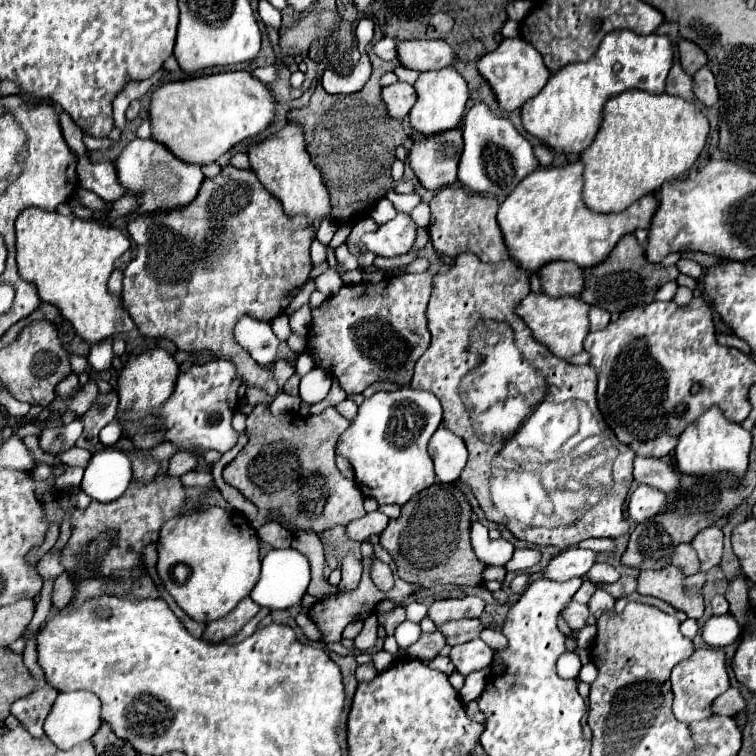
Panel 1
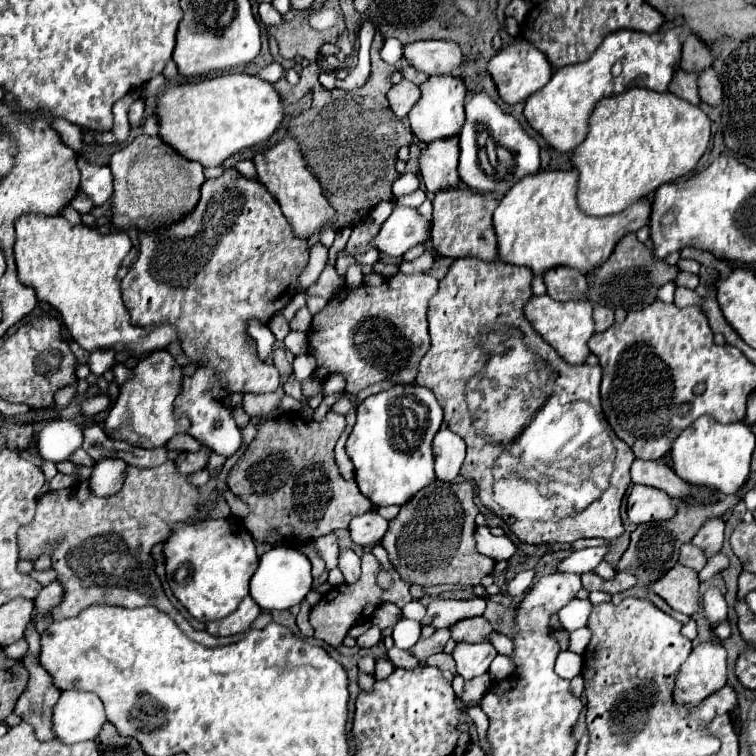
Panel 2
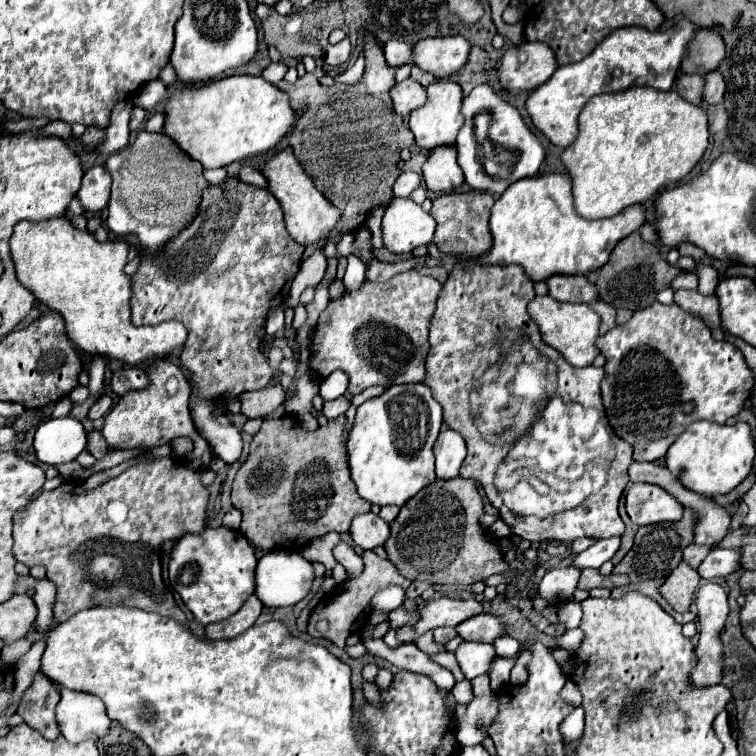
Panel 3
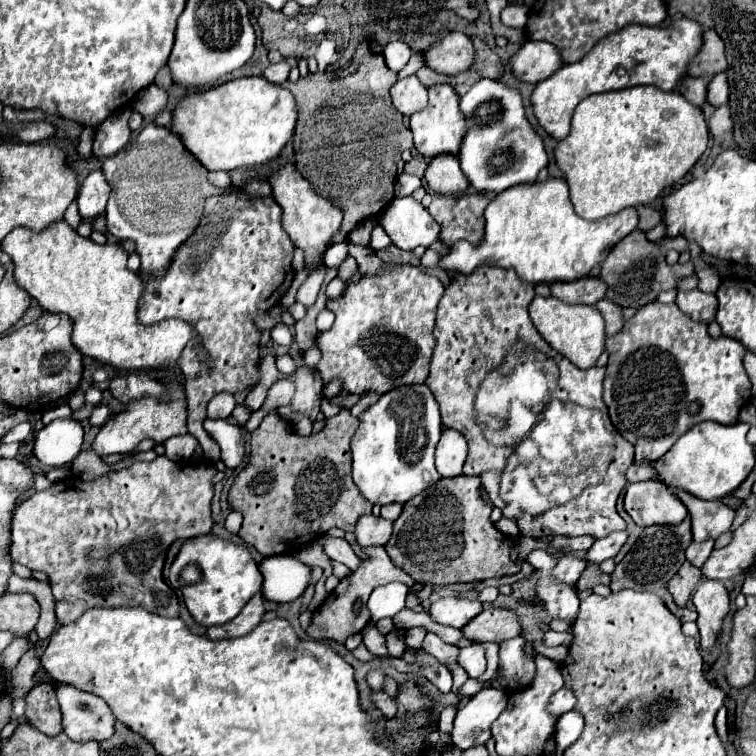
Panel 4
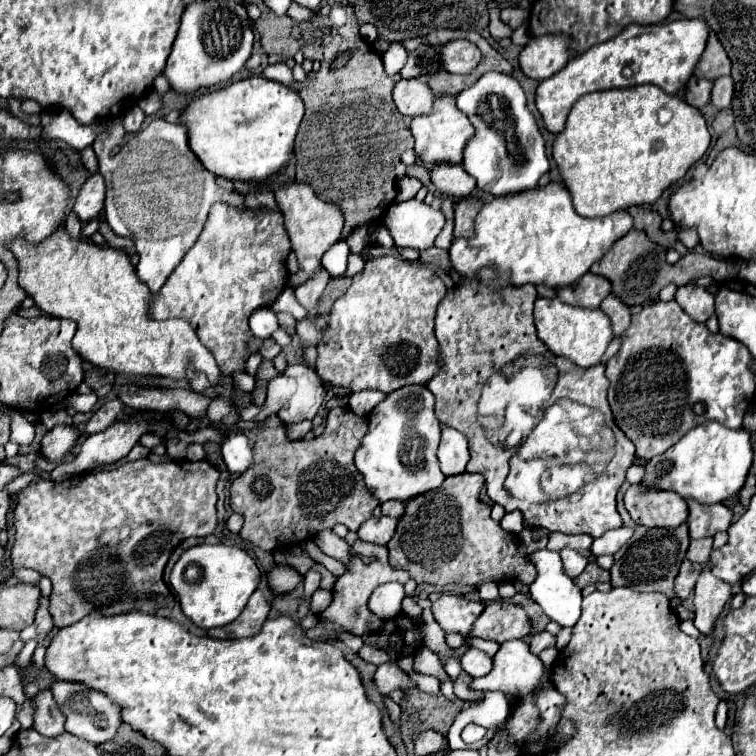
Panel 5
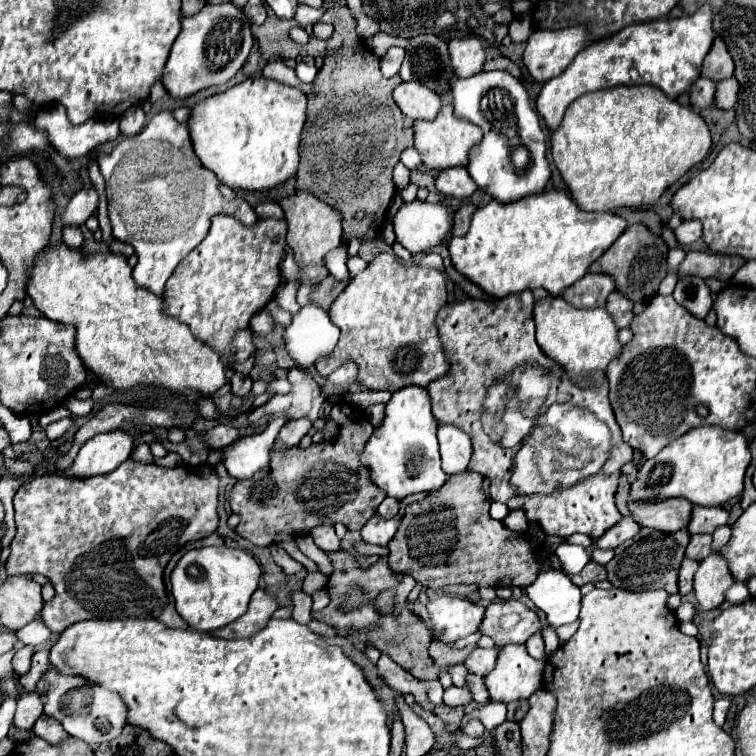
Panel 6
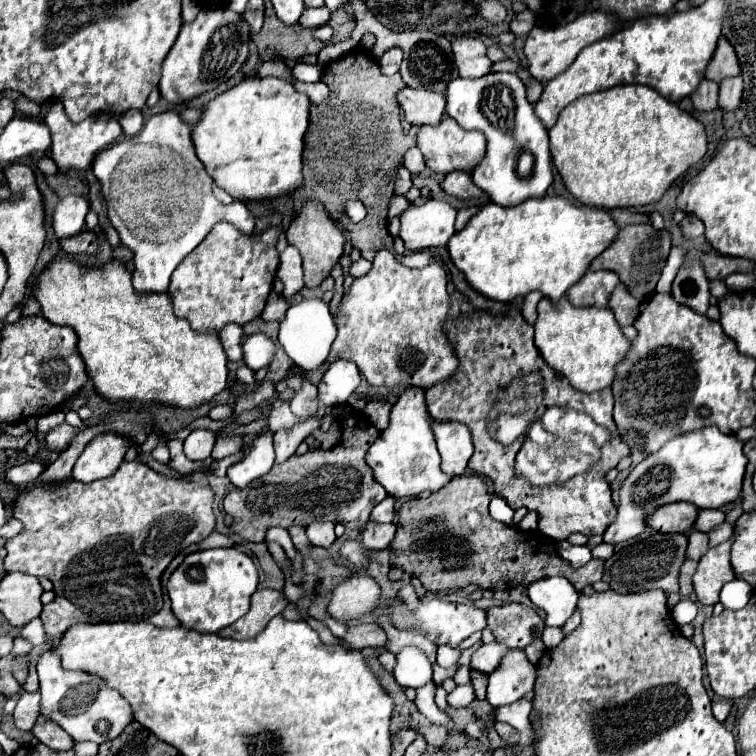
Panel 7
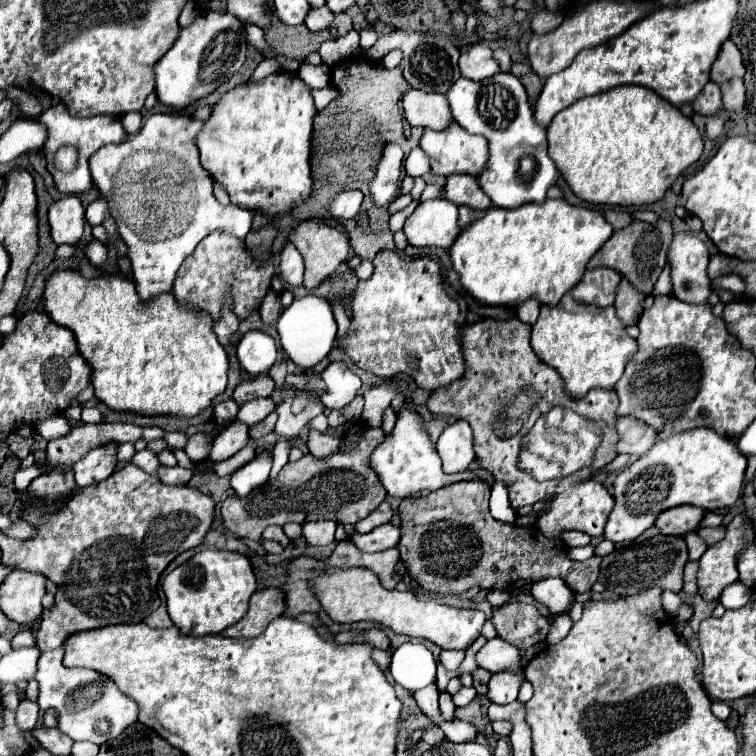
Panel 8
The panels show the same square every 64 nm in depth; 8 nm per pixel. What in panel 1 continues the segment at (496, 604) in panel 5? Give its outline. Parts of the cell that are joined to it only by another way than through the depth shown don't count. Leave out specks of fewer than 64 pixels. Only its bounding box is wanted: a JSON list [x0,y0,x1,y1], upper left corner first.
[440,618,484,646]

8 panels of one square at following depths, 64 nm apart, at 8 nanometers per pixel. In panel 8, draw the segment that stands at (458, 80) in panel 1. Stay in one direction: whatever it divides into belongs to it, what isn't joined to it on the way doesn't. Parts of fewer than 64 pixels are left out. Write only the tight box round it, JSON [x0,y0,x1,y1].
[420,122,488,176]

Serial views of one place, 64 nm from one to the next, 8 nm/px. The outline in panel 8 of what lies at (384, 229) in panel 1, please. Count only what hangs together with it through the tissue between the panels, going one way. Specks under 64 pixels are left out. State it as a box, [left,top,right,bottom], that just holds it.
[404,200,458,248]

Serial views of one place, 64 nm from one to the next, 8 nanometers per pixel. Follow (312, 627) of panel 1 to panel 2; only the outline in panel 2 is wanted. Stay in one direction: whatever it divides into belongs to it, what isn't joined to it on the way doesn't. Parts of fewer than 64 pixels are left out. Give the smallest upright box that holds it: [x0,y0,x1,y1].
[296,600,314,637]

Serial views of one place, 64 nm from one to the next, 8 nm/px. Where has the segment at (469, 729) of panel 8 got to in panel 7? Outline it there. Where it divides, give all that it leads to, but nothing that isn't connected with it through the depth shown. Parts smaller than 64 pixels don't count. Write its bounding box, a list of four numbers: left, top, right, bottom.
[416,682,462,736]

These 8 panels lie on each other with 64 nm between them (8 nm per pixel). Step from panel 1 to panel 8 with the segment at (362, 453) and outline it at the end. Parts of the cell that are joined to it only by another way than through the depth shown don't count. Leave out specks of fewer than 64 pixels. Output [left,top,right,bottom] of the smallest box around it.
[372,408,482,498]

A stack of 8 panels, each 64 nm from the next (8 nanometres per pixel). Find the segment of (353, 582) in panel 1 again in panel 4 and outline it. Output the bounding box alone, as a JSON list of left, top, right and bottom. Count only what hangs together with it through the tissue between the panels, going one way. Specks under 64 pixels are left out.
[322,534,358,570]

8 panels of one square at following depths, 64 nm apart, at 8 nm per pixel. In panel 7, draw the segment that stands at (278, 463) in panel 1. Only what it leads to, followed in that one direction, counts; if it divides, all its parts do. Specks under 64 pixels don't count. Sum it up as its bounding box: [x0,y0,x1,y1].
[224,404,388,542]

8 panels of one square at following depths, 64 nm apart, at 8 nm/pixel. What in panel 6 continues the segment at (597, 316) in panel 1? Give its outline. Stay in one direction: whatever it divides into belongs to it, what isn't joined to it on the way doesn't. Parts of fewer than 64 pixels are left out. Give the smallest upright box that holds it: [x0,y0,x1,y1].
[606,290,634,328]

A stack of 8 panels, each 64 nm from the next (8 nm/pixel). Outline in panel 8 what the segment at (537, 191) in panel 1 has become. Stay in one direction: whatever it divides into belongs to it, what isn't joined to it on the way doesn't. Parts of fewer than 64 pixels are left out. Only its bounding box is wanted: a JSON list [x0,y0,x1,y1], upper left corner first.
[450,200,614,306]

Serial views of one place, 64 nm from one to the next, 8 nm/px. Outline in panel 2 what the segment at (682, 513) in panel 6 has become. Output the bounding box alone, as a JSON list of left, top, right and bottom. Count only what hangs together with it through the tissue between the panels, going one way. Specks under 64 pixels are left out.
[628,484,676,524]

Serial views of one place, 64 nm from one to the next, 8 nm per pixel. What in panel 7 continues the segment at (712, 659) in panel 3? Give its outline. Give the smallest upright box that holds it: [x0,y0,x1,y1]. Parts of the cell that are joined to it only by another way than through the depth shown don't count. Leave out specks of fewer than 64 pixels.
[694,536,736,604]

